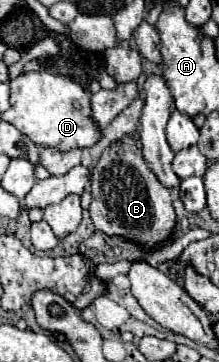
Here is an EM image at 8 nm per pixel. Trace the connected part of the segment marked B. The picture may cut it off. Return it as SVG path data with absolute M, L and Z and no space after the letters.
M113 142L105 148L91 176L91 196L91 220L105 236L121 236L149 252L157 252L173 242L177 222L173 194L155 178L143 156L133 152L127 144Z

